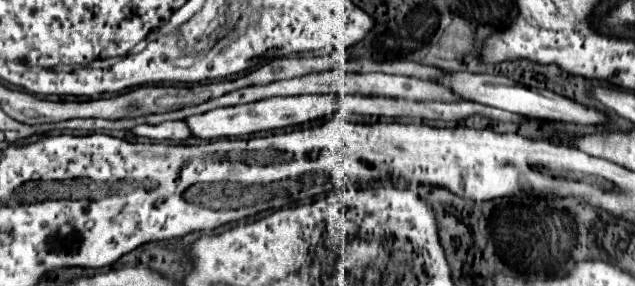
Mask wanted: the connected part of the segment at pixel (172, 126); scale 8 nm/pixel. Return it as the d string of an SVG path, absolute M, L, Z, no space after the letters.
M164 121L160 125L136 125L132 127L132 133L154 141L184 141L190 137L190 131L182 121Z

